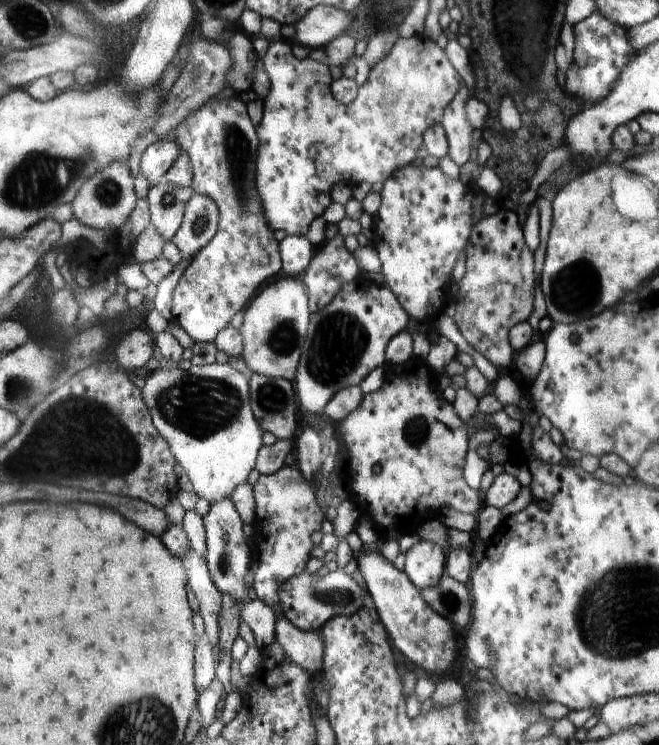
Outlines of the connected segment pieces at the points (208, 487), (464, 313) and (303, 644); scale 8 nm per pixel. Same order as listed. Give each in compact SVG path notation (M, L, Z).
M229 364L191 366L189 370L153 366L151 376L145 380L143 398L153 412L155 426L169 440L179 466L183 466L199 498L205 498L213 506L223 500L231 500L239 486L249 484L251 472L257 470L265 430L255 418L251 402L251 380L245 374L237 372Z
M501 208L501 212L497 212L495 216L483 216L473 230L473 236L469 240L467 250L467 260L465 260L465 278L459 282L461 290L457 294L455 304L455 324L461 330L463 338L467 340L469 346L473 346L477 352L481 352L495 368L499 366L499 372L505 372L507 366L513 364L515 360L515 350L513 350L513 342L511 342L511 332L517 324L527 322L529 314L531 314L531 292L533 292L533 256L527 250L525 242L525 232L521 232L515 212L509 212L505 208Z
M283 616L277 620L277 642L281 642L293 662L303 666L311 674L323 672L327 644L321 632L303 632Z

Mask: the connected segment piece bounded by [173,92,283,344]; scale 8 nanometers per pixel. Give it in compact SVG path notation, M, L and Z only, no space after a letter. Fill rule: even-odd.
M223 94L219 98L213 98L207 106L203 106L199 112L195 112L191 118L187 118L177 128L177 142L183 150L189 152L193 168L195 168L195 180L191 188L195 194L209 196L217 202L221 208L221 228L213 242L201 254L197 254L191 260L191 266L185 270L177 290L175 290L175 306L173 306L173 324L181 326L193 342L217 342L217 336L221 330L231 326L233 316L241 310L245 312L253 300L259 294L259 288L271 280L271 276L277 276L283 272L283 254L281 254L281 242L275 238L275 230L269 226L269 218L259 194L257 184L257 160L259 160L259 134L257 126L253 126L249 114L247 114L247 100L243 96Z

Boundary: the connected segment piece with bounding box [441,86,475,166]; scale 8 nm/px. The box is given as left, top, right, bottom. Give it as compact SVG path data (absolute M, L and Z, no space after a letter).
M467 86L461 88L461 92L457 94L457 98L453 100L453 104L445 110L445 118L443 118L443 128L449 136L449 144L451 144L451 152L449 156L459 164L467 164L467 160L471 158L471 150L473 150L473 122L469 122L469 112L467 112L467 104L469 104L471 96Z

